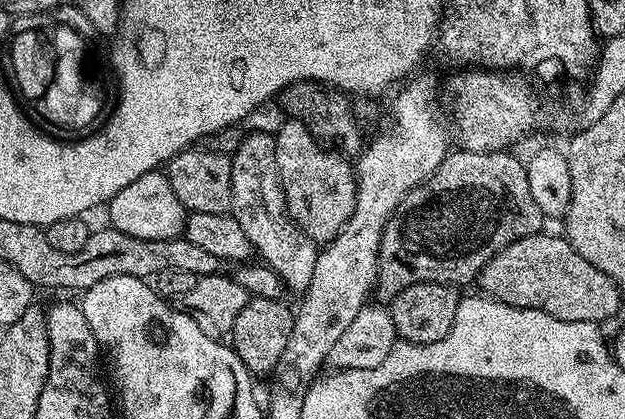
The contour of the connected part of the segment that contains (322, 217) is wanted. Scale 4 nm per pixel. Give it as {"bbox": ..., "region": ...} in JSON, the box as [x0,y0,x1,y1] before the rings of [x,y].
{"bbox":[275,119,357,245],"region":[[[298,119],[285,121],[275,131],[275,161],[281,178],[281,188],[285,194],[285,204],[297,227],[315,245],[330,243],[347,225],[357,200],[357,177],[355,167],[346,156],[322,144]]]}

